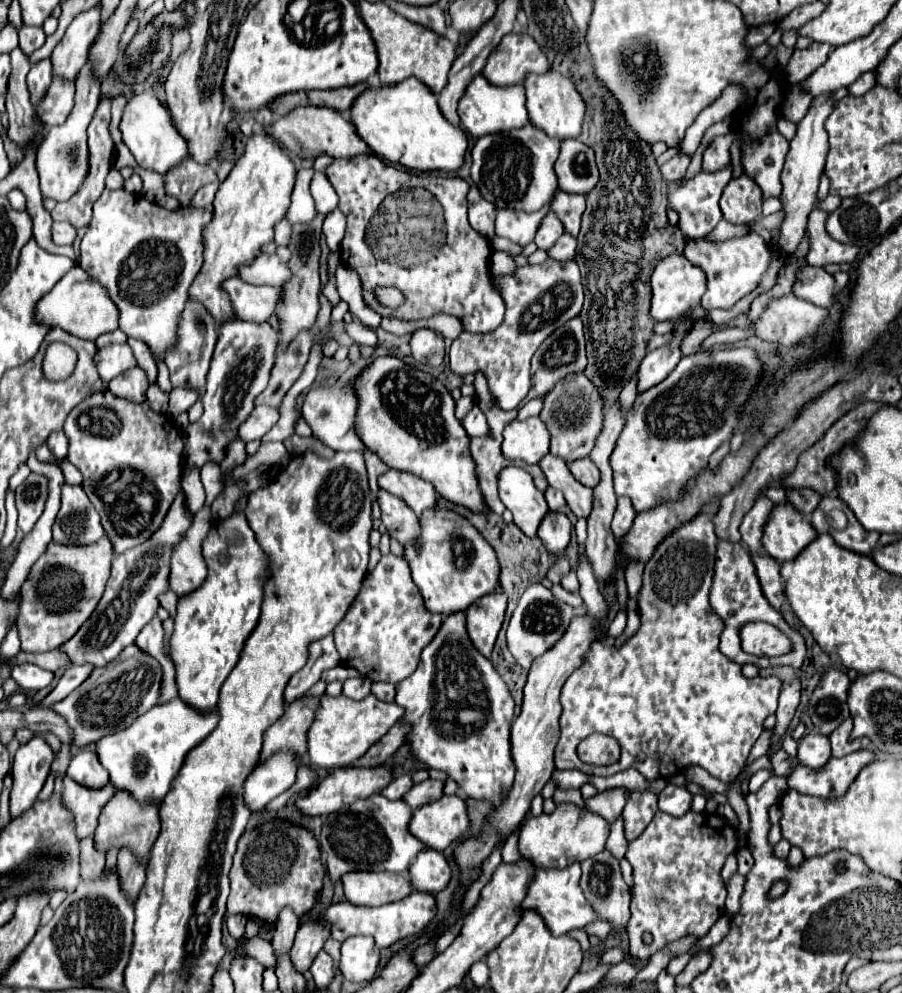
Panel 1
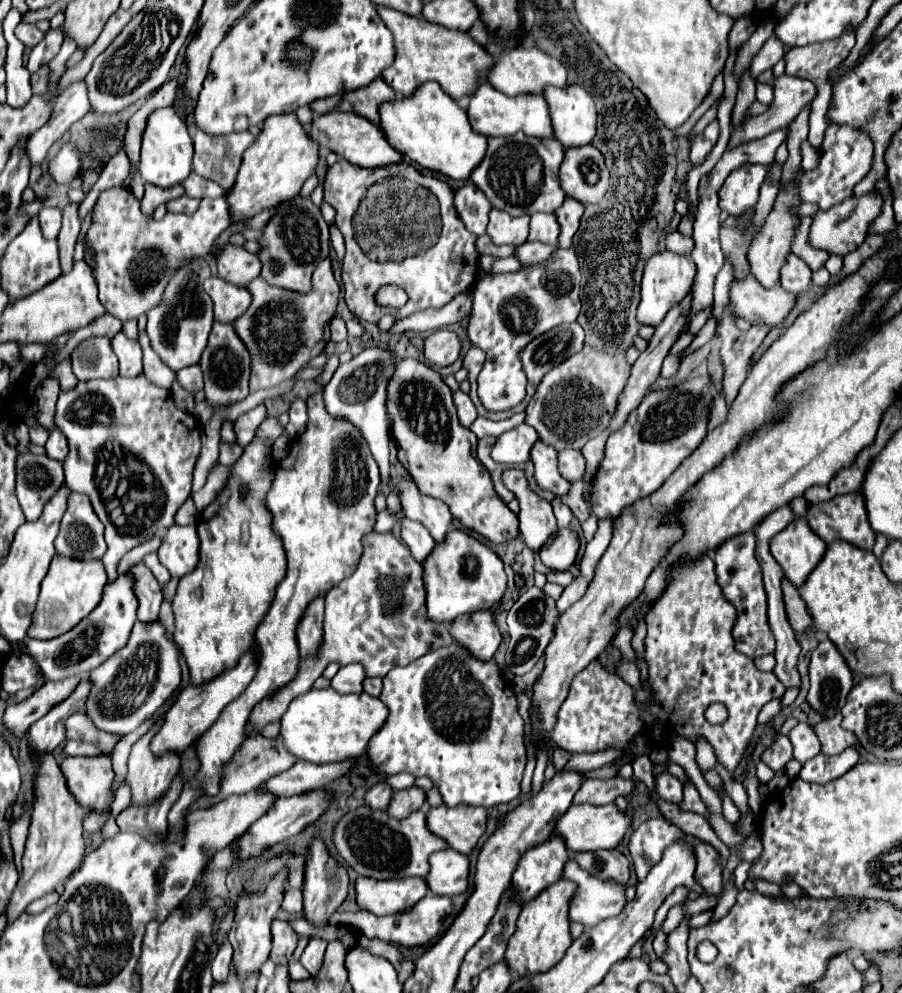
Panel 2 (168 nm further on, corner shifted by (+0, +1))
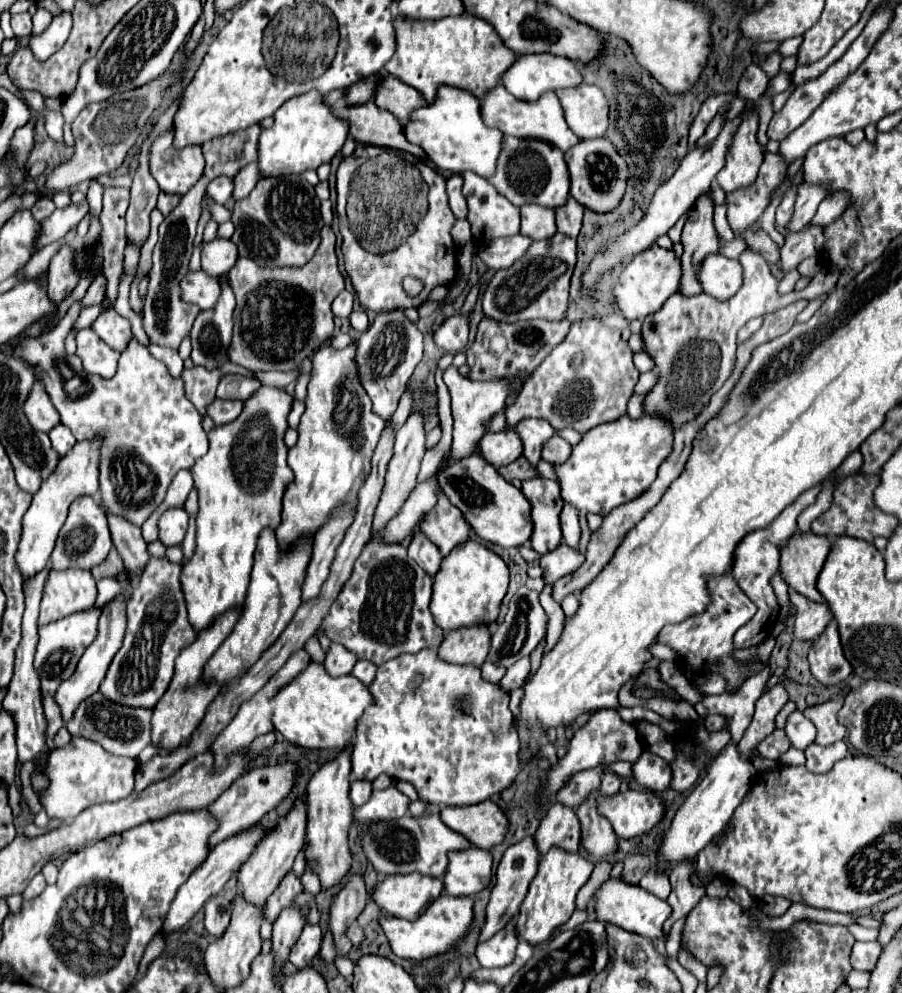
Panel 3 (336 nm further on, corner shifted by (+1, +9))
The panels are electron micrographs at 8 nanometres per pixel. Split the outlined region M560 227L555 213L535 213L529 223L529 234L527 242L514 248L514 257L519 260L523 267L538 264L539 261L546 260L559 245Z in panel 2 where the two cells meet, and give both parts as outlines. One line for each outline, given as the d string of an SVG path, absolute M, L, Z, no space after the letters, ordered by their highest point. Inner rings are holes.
M535 213L529 223L527 241L537 241L549 246L559 245L560 227L555 213Z
M527 241L514 248L514 257L519 260L523 267L538 264L539 261L546 260L554 252L555 247L537 241Z

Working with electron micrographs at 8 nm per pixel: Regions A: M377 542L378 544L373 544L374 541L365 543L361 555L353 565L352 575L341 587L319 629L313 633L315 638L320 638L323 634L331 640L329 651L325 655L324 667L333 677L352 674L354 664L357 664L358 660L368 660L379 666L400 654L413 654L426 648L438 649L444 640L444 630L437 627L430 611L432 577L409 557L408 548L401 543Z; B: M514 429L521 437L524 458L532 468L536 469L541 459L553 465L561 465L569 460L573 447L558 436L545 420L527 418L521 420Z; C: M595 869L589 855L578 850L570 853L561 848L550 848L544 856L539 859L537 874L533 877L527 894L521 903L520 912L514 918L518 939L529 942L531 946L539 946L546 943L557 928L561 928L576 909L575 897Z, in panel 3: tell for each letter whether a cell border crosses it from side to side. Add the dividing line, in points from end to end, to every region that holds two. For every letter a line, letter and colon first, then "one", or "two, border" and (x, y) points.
A: two, border (331, 643), (339, 643), (358, 659)
B: two, border (556, 433), (542, 447), (542, 458)
C: one

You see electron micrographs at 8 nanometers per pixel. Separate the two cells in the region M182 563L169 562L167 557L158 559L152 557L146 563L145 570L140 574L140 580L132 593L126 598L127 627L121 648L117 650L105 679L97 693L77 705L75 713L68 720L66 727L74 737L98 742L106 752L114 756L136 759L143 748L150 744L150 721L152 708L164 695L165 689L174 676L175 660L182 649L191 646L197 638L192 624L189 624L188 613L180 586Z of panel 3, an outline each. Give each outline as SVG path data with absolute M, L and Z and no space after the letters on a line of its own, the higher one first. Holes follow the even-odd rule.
M152 557L146 563L145 570L140 574L140 580L132 593L126 598L127 627L121 648L117 650L105 679L101 681L99 693L107 700L112 700L121 706L128 708L152 709L157 701L164 695L165 689L174 676L175 660L182 649L191 646L197 638L192 624L189 624L188 613L183 593L180 586L180 573L182 563L169 562L167 557L158 559Z
M98 691L77 705L75 713L68 720L66 727L74 737L98 742L109 754L136 759L143 748L150 744L151 720L152 709L121 706L112 700L107 700Z

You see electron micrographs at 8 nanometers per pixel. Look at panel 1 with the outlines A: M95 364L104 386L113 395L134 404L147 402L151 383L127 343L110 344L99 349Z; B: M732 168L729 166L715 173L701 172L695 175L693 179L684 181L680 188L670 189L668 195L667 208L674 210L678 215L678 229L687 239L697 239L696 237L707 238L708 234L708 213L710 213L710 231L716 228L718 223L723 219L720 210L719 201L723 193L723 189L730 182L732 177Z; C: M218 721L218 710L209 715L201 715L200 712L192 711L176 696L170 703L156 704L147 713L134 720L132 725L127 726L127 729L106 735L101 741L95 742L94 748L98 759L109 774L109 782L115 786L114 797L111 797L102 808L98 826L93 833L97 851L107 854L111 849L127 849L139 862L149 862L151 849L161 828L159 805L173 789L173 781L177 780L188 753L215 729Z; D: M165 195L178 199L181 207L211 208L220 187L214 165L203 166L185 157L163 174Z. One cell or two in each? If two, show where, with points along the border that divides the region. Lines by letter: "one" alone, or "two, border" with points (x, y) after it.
A: two, border (137, 366), (118, 374), (105, 386)
B: one
C: two, border (115, 790), (119, 789), (128, 792), (140, 804), (152, 803), (158, 806)
D: two, border (217, 180), (204, 184), (195, 193), (191, 205)

